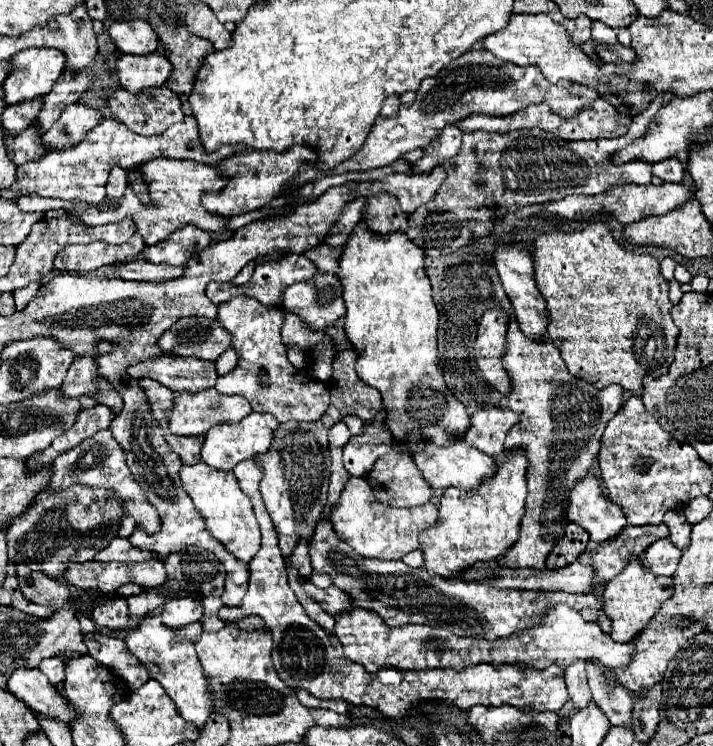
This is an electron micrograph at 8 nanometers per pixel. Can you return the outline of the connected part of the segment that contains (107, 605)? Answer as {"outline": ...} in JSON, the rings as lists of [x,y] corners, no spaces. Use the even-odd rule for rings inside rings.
{"outline":[[[122,597],[108,599],[92,609],[92,619],[98,627],[108,631],[124,631],[128,629],[128,605]]]}

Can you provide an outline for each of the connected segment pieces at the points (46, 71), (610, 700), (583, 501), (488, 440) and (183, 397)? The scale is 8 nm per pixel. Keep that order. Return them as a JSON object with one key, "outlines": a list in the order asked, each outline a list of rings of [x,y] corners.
{"outlines":[[[[30,47],[12,57],[10,75],[4,81],[6,103],[20,103],[46,95],[64,71],[64,53],[50,47]]],[[[586,663],[588,685],[592,689],[594,703],[604,711],[610,721],[610,727],[630,727],[632,725],[632,697],[624,687],[616,687],[608,691],[608,677],[604,675],[604,667],[598,663]]],[[[590,471],[570,493],[568,521],[580,525],[596,545],[614,539],[624,527],[628,527],[620,507],[608,503],[606,495],[602,493],[600,479]]],[[[482,409],[472,413],[472,425],[462,441],[476,445],[490,457],[504,451],[504,439],[510,427],[518,423],[518,415],[510,409]]],[[[214,387],[200,393],[174,393],[174,409],[170,411],[170,431],[174,435],[206,435],[218,423],[236,423],[252,413],[250,403],[242,395],[222,395]]]]}

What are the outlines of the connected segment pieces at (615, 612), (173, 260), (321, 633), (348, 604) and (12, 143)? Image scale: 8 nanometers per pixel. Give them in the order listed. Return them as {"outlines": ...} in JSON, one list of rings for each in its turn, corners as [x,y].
{"outlines":[[[[632,559],[620,575],[616,575],[604,589],[604,613],[612,621],[610,637],[618,643],[628,643],[636,635],[644,631],[648,621],[656,615],[666,599],[672,597],[672,579],[670,577],[656,577],[646,571],[638,559]]],[[[188,225],[176,229],[168,239],[146,247],[144,257],[152,263],[166,263],[166,265],[184,265],[192,255],[200,253],[200,249],[210,245],[210,233]]],[[[246,459],[238,463],[232,473],[236,475],[242,491],[252,499],[256,519],[262,531],[262,547],[256,557],[250,561],[250,581],[242,607],[222,607],[218,617],[222,621],[238,621],[246,615],[260,615],[274,637],[276,649],[272,651],[272,663],[278,669],[280,679],[292,689],[308,689],[318,699],[344,699],[354,705],[378,707],[382,715],[392,719],[402,719],[410,709],[418,707],[424,701],[444,701],[458,709],[470,709],[472,705],[512,705],[518,709],[536,709],[536,711],[558,711],[568,701],[568,691],[564,683],[564,671],[558,665],[550,665],[544,671],[530,667],[512,667],[500,665],[492,667],[488,663],[472,665],[462,671],[452,669],[428,669],[428,671],[396,671],[382,669],[376,675],[368,673],[358,663],[352,663],[344,657],[340,641],[328,637],[326,631],[312,621],[302,605],[298,603],[294,591],[286,583],[286,563],[278,547],[278,537],[274,523],[264,507],[260,495],[262,467],[256,459]]],[[[304,579],[302,587],[316,597],[316,601],[320,603],[320,607],[330,613],[330,615],[338,615],[338,613],[344,613],[344,611],[352,611],[354,603],[352,603],[352,597],[344,591],[340,591],[338,587],[328,587],[328,589],[318,589],[310,579]]],[[[36,121],[32,127],[26,127],[24,133],[4,139],[6,151],[10,155],[10,161],[16,165],[22,165],[26,161],[36,161],[46,153],[46,145],[42,143],[42,133],[36,131]]]]}

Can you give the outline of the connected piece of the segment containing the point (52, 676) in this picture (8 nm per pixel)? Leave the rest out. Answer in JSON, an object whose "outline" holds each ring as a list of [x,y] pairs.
{"outline":[[[50,657],[44,659],[40,663],[40,671],[50,679],[50,683],[54,683],[56,687],[60,687],[64,683],[64,659],[60,657]]]}

